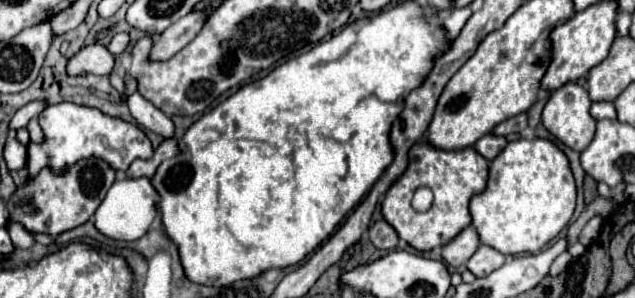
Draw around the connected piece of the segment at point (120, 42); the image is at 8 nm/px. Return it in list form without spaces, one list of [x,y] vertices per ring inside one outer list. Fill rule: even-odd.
[[[122,32],[122,34],[116,34],[116,36],[112,38],[112,42],[108,44],[108,50],[110,50],[112,54],[120,54],[120,52],[124,52],[128,46],[130,46],[130,34],[128,34],[128,32]]]

